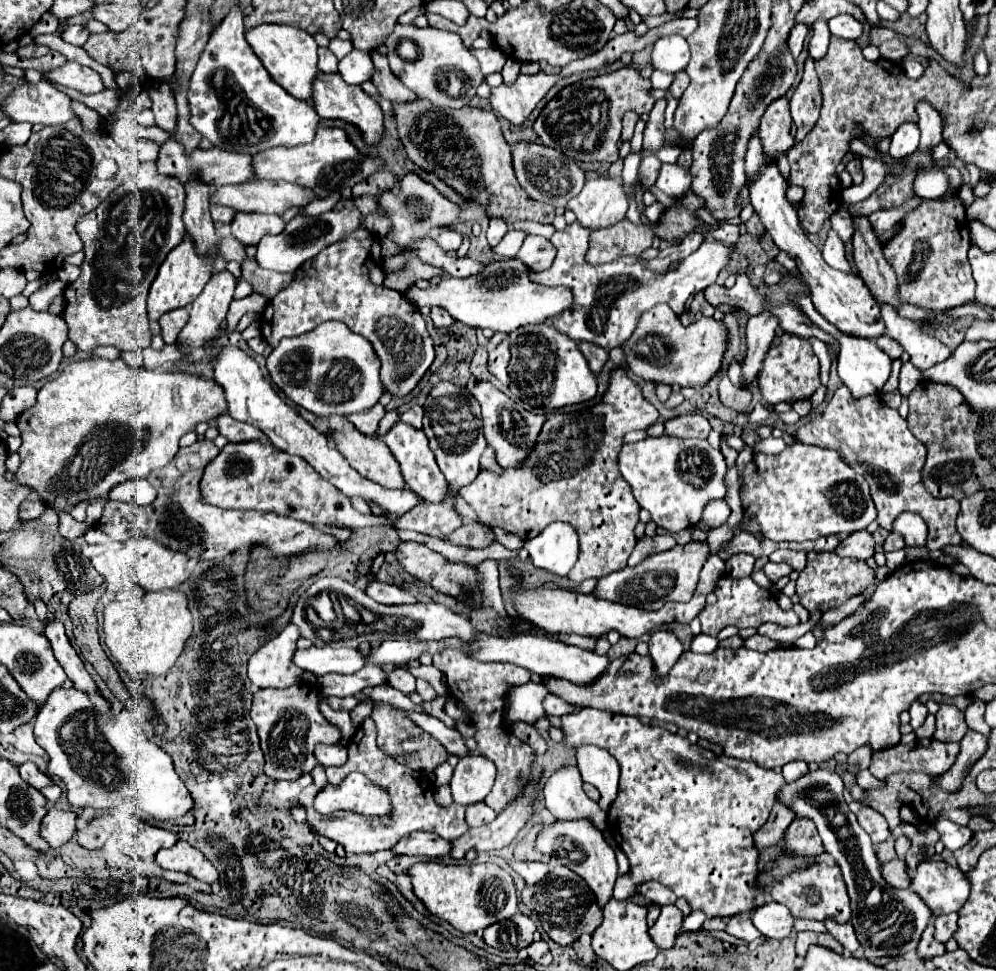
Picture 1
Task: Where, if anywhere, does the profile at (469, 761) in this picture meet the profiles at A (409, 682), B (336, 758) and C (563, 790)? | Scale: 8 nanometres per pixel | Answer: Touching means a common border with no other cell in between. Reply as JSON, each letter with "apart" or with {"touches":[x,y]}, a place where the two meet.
{"A":"apart","B":"apart","C":"apart"}

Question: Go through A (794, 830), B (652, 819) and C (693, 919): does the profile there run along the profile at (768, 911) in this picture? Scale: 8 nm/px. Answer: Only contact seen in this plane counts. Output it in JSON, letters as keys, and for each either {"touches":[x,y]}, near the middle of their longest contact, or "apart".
{"A":"apart","B":{"touches":[777,902]},"C":"apart"}

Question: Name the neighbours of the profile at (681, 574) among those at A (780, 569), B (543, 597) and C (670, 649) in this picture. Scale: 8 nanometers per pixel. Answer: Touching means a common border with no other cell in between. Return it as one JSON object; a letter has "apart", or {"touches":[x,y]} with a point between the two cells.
{"A":"apart","B":{"touches":[663,605]},"C":"apart"}

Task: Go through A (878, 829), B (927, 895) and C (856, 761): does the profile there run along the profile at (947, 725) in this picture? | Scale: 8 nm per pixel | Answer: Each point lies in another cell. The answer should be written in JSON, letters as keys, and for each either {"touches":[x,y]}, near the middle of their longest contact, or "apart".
{"A":"apart","B":"apart","C":"apart"}

